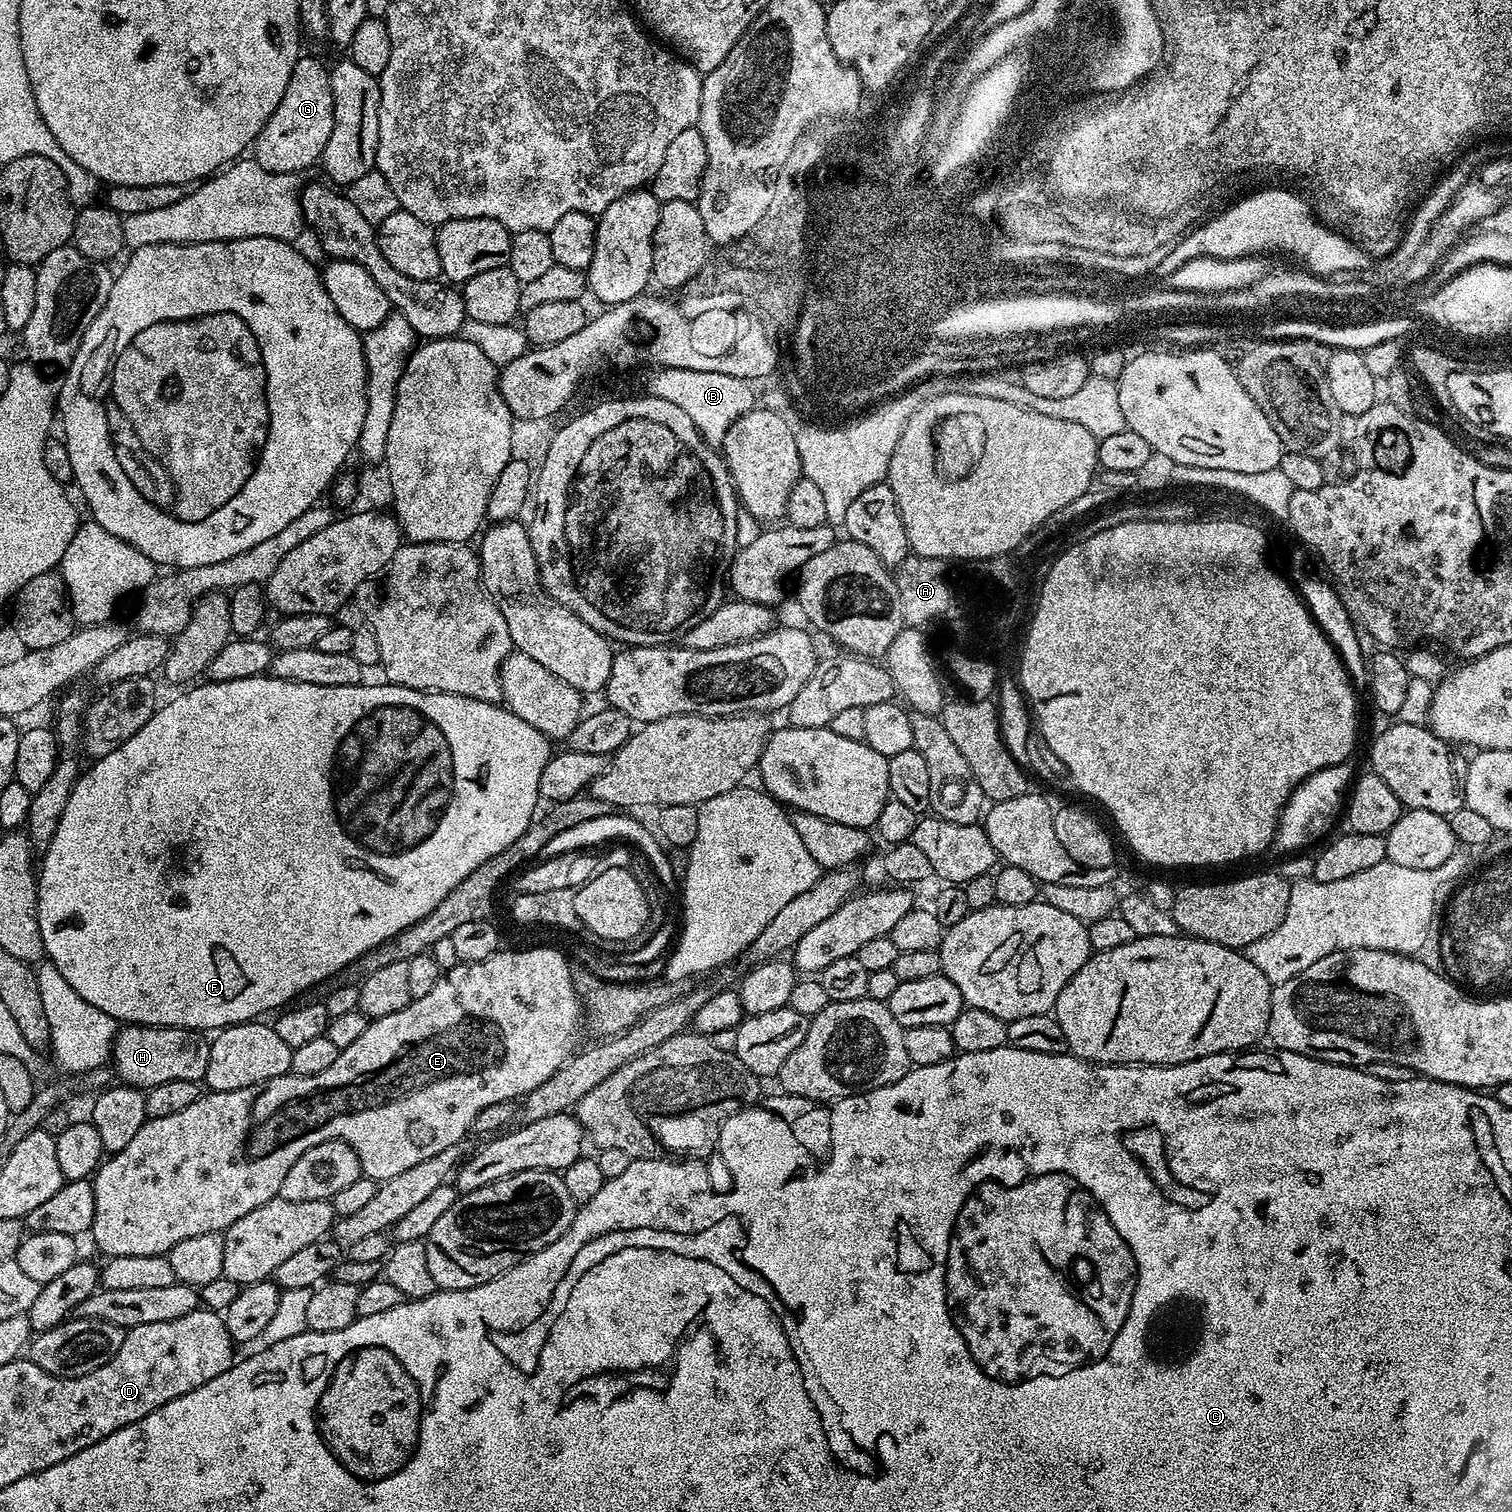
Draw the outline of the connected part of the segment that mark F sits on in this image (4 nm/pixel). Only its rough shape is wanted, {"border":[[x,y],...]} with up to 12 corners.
{"border":[[213,680],[77,780],[44,955],[291,1005],[528,829],[553,741]]}

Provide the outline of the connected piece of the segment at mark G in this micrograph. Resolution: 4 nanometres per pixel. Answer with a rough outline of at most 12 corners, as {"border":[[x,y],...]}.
{"border":[[301,55],[254,141],[262,170],[304,174],[334,130],[329,69]]}

